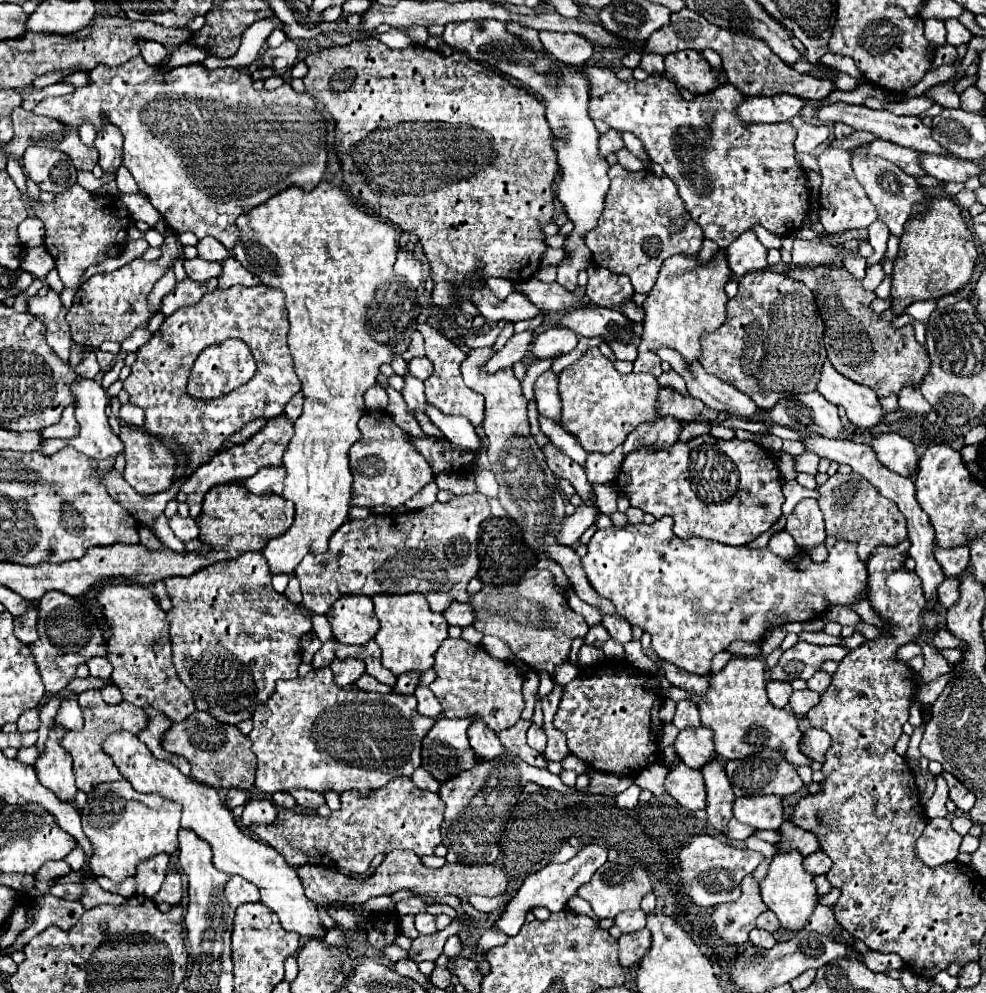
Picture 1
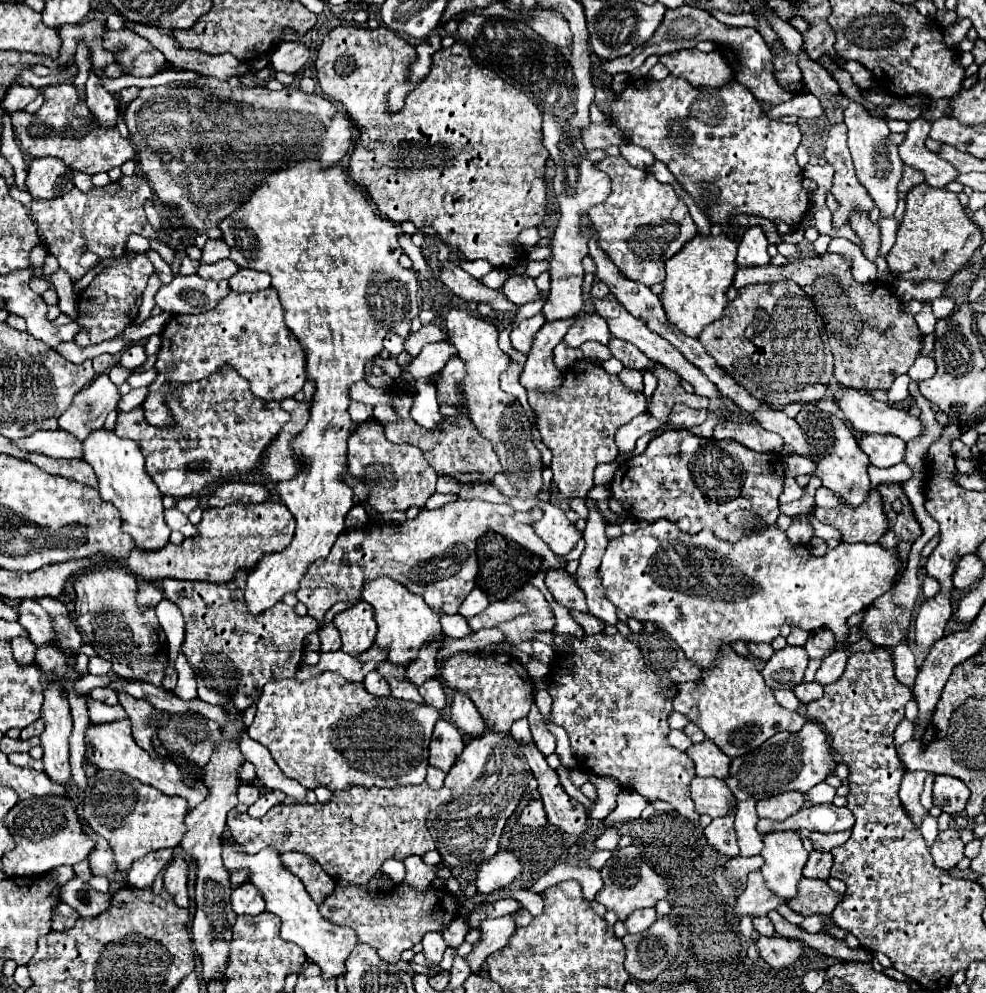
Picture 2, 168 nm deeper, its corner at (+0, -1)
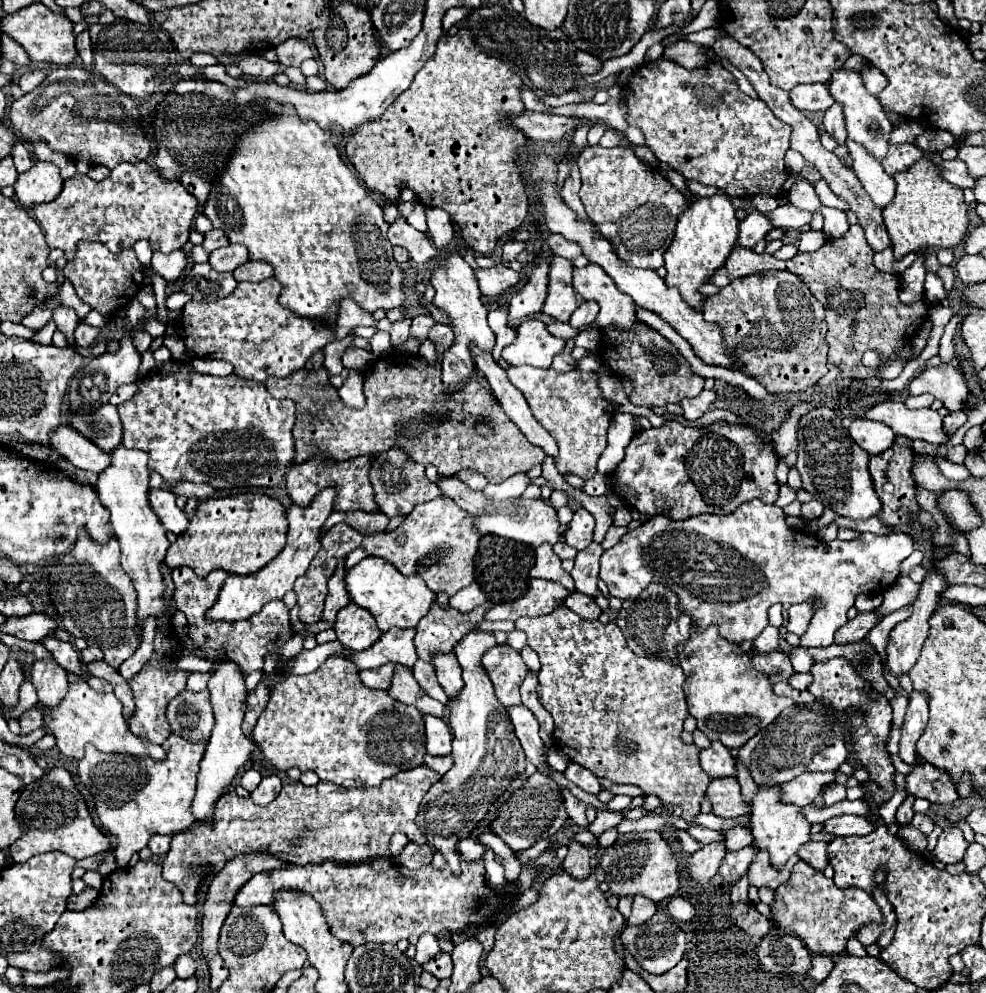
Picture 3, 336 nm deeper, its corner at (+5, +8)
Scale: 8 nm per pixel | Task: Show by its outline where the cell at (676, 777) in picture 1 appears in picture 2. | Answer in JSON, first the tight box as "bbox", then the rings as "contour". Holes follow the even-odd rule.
{"bbox":[689,777,735,819],"contour":[[[693,777],[689,789],[697,813],[705,813],[713,819],[725,815],[729,805],[735,801],[725,781],[717,777]]]}

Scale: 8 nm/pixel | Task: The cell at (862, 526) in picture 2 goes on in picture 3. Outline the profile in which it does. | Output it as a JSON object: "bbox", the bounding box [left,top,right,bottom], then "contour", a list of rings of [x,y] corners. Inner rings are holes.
{"bbox":[802,500,822,520],"contour":[[[810,500],[810,502],[806,502],[806,504],[802,504],[802,518],[804,520],[816,520],[816,518],[820,518],[822,516],[822,504],[818,502],[818,500]]]}

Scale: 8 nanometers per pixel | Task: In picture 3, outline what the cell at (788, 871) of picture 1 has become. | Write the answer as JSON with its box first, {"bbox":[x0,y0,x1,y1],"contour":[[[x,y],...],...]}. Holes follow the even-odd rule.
{"bbox":[750,786,810,868],"contour":[[[770,786],[770,788],[758,788],[756,798],[752,798],[752,816],[750,816],[750,828],[752,836],[758,842],[760,850],[770,852],[770,860],[776,868],[784,866],[790,856],[798,852],[798,848],[810,840],[810,824],[802,816],[802,808],[794,804],[786,804],[780,798],[782,788],[780,786]]]}

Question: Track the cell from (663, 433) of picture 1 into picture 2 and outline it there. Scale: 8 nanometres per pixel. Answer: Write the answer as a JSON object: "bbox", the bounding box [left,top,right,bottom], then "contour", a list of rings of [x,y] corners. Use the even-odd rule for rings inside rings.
{"bbox":[665,405,707,427],"contour":[[[675,405],[669,419],[665,421],[665,425],[675,425],[675,427],[693,427],[693,425],[699,425],[707,419],[707,411],[697,411],[697,409],[689,409],[685,405]]]}

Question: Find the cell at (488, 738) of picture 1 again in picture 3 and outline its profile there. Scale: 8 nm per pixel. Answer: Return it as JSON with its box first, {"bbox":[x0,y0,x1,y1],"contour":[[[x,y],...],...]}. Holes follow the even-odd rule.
{"bbox":[432,652,464,698],"contour":[[[452,652],[448,654],[434,654],[432,656],[432,664],[436,668],[436,678],[438,678],[438,684],[444,688],[444,692],[452,698],[456,696],[464,682],[462,682],[462,670],[460,670],[460,664],[456,662],[456,656]]]}

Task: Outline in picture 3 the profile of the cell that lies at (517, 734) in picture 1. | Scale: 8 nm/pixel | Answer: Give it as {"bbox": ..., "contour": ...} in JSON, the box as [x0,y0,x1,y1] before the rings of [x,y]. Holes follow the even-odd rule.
{"bbox":[562,840,592,878],"contour":[[[570,840],[568,844],[568,856],[562,862],[562,868],[566,874],[572,874],[572,878],[588,878],[592,868],[590,868],[590,852],[584,844],[578,844]]]}

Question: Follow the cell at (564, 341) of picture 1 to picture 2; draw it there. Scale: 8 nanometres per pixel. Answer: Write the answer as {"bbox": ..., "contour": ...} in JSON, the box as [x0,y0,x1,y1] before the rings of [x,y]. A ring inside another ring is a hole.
{"bbox":[563,313,611,347],"contour":[[[583,313],[579,317],[579,321],[567,331],[567,335],[563,337],[563,343],[567,347],[581,347],[585,341],[599,341],[603,345],[607,345],[607,341],[611,339],[611,333],[607,329],[605,319],[601,319],[597,313]]]}

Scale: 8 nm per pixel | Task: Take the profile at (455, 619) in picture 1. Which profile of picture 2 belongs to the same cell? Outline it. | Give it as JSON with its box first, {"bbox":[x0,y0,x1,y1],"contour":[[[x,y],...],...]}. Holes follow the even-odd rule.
{"bbox":[467,601,525,631],"contour":[[[493,601],[487,605],[485,611],[481,611],[479,615],[473,615],[467,619],[467,625],[471,627],[471,631],[479,631],[483,627],[495,627],[503,621],[509,621],[517,615],[525,613],[525,605],[515,603],[515,601]]]}

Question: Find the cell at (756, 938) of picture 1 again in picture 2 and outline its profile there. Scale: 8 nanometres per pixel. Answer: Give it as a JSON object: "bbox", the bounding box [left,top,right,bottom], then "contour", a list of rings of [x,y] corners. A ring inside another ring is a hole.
{"bbox":[757,937,803,969],"contour":[[[759,937],[757,949],[765,963],[769,963],[775,969],[785,969],[801,961],[803,957],[803,943],[797,939],[785,939],[785,937]]]}

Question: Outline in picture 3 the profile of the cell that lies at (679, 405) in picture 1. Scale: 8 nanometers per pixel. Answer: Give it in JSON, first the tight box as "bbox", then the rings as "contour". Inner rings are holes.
{"bbox":[600,326,704,410],"contour":[[[636,326],[636,330],[600,330],[600,334],[600,360],[610,374],[632,380],[632,404],[656,410],[666,404],[680,404],[682,398],[694,398],[704,390],[704,378],[694,374],[690,362],[674,348],[674,344],[650,326]]]}

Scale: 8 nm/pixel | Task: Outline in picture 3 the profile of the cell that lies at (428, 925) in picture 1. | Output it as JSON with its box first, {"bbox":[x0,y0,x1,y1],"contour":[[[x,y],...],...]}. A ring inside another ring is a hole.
{"bbox":[414,932,440,964],"contour":[[[426,932],[426,934],[420,936],[420,940],[418,940],[418,944],[416,944],[416,956],[414,956],[414,960],[416,960],[418,964],[430,962],[430,958],[434,958],[438,952],[440,952],[440,948],[438,948],[436,936],[432,936],[432,934]]]}

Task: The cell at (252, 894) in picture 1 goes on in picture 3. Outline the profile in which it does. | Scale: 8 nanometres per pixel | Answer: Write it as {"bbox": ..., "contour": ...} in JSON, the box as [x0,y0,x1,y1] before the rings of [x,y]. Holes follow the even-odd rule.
{"bbox":[234,858,542,946],"contour":[[[462,858],[462,872],[454,874],[446,868],[424,866],[418,870],[408,870],[404,866],[390,866],[386,872],[374,872],[368,862],[356,866],[340,866],[340,862],[322,862],[322,864],[306,864],[306,866],[284,866],[256,874],[248,880],[240,892],[236,894],[234,904],[240,908],[266,904],[272,906],[276,890],[296,890],[310,894],[322,908],[332,934],[348,942],[352,946],[360,946],[366,942],[390,942],[396,944],[402,938],[412,934],[438,934],[442,930],[448,932],[464,932],[468,928],[494,926],[496,922],[506,920],[506,912],[516,906],[516,896],[524,894],[534,886],[542,868],[534,866],[534,862],[522,862],[522,872],[518,882],[512,886],[514,894],[500,894],[490,888],[486,882],[484,862],[468,862]]]}

